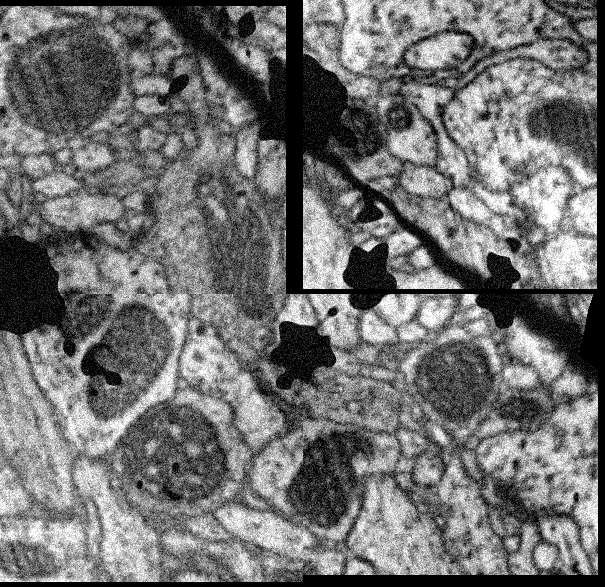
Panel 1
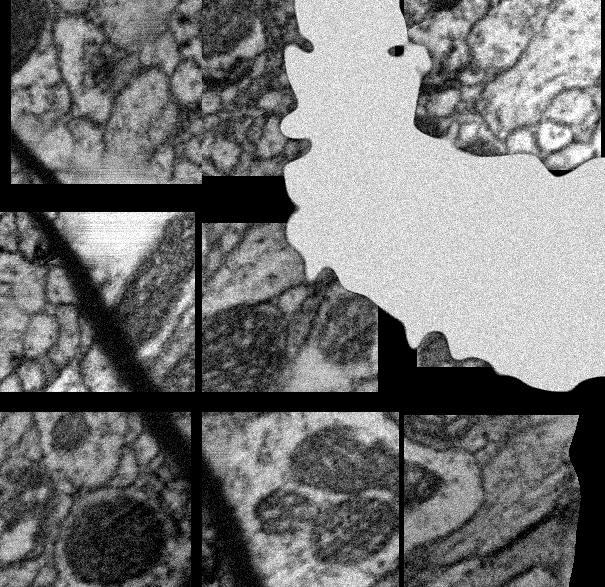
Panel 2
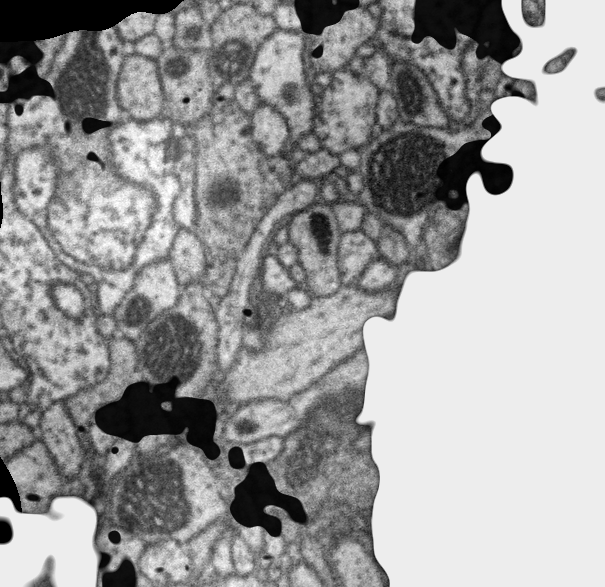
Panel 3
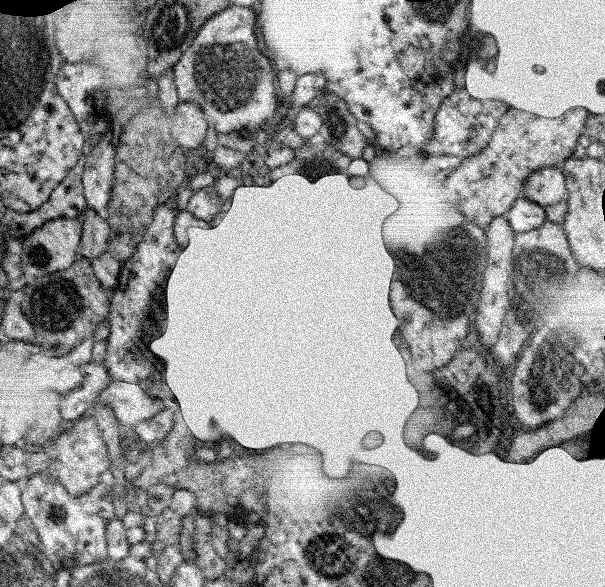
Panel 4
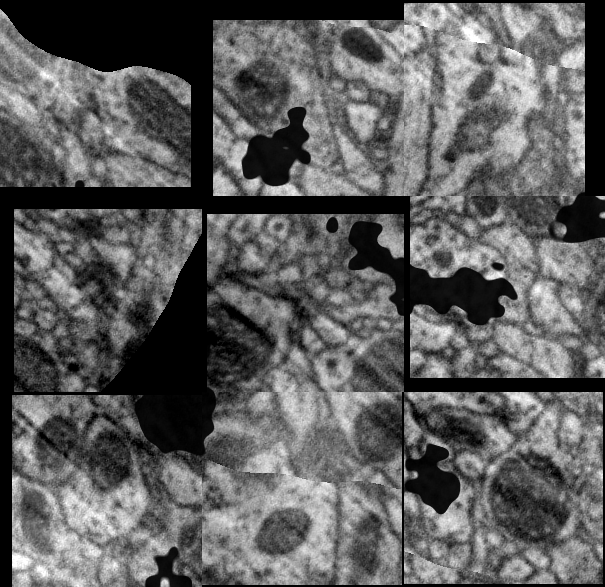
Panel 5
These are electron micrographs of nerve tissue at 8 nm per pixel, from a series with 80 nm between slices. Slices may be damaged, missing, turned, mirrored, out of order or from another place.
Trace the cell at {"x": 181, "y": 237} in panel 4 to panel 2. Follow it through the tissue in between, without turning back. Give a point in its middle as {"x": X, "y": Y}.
{"x": 224, "y": 154}

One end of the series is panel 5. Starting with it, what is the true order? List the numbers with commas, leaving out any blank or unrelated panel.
5, 3, 1, 4, 2

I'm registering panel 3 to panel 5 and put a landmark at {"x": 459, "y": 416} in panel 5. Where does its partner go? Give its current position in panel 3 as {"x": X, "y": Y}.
{"x": 413, "y": 65}

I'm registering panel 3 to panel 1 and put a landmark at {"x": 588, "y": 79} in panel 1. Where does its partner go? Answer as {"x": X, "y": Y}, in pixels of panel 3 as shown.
{"x": 43, "y": 152}

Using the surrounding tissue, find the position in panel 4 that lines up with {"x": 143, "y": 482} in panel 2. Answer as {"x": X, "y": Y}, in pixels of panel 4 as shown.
{"x": 139, "y": 559}

